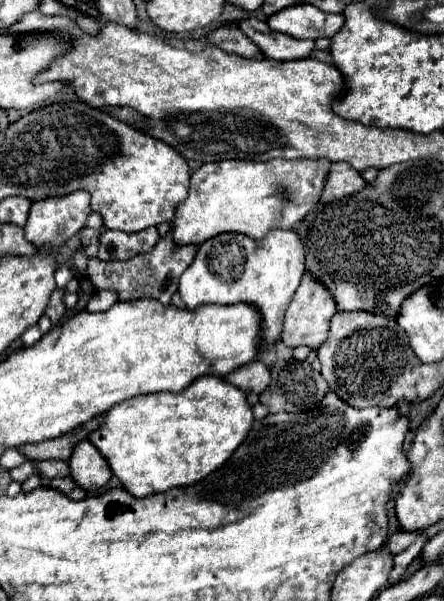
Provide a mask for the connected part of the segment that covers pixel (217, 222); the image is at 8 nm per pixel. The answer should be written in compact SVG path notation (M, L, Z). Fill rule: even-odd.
M232 159L204 163L192 173L192 191L176 209L172 221L174 241L178 245L200 245L228 231L262 239L272 229L292 229L318 205L330 165L328 159L272 159L264 163Z

